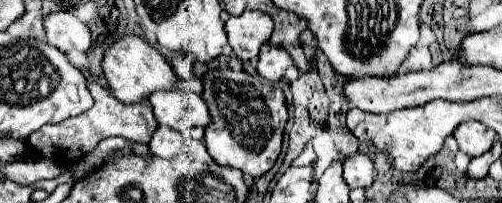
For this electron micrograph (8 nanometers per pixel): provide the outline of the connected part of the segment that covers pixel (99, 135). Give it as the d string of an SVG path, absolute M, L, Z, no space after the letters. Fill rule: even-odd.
M91 82L87 88L95 100L95 106L91 110L87 110L79 116L67 118L59 124L47 124L39 132L33 132L29 138L23 138L23 144L31 150L33 156L49 158L49 160L55 160L59 166L67 166L67 164L87 156L97 146L99 140L109 138L109 136L123 136L127 140L143 142L143 144L149 142L151 134L155 132L157 120L153 116L151 104L147 100L143 100L139 104L123 104L107 88L103 88L95 82Z

